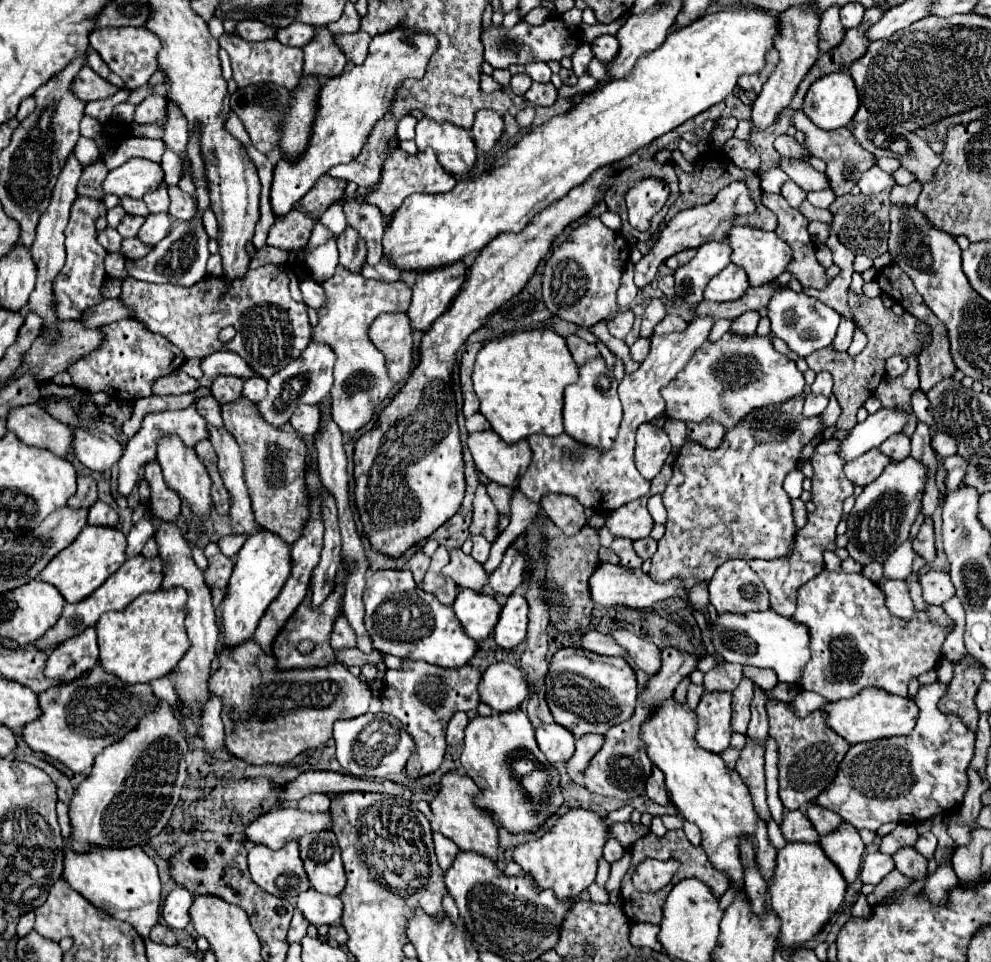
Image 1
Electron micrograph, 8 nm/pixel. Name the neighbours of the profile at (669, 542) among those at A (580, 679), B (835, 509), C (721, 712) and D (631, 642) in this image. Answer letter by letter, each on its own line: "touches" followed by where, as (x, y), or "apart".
A: apart
B: touches (767, 559)
C: apart
D: apart

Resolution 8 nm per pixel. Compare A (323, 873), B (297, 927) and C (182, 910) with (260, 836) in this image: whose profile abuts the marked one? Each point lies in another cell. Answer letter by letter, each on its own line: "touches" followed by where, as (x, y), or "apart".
A: touches (312, 832)
B: apart
C: apart

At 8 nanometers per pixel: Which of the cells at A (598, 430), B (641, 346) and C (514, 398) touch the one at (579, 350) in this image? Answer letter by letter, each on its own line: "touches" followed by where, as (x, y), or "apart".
A: touches (589, 359)
B: apart
C: touches (570, 353)

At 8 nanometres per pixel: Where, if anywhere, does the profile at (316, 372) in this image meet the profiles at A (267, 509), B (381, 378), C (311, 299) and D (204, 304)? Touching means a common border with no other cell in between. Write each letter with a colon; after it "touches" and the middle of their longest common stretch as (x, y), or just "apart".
A: touches (264, 419)
B: touches (333, 364)
C: apart
D: touches (291, 362)

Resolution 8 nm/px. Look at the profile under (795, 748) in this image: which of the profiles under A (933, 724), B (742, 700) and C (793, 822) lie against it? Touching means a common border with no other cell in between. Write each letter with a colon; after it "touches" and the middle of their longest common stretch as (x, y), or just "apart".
A: touches (835, 773)
B: apart
C: touches (794, 810)

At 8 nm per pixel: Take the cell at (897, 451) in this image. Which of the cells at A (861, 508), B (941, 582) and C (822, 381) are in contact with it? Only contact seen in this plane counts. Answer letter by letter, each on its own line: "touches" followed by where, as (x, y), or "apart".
A: touches (900, 461)
B: apart
C: apart

